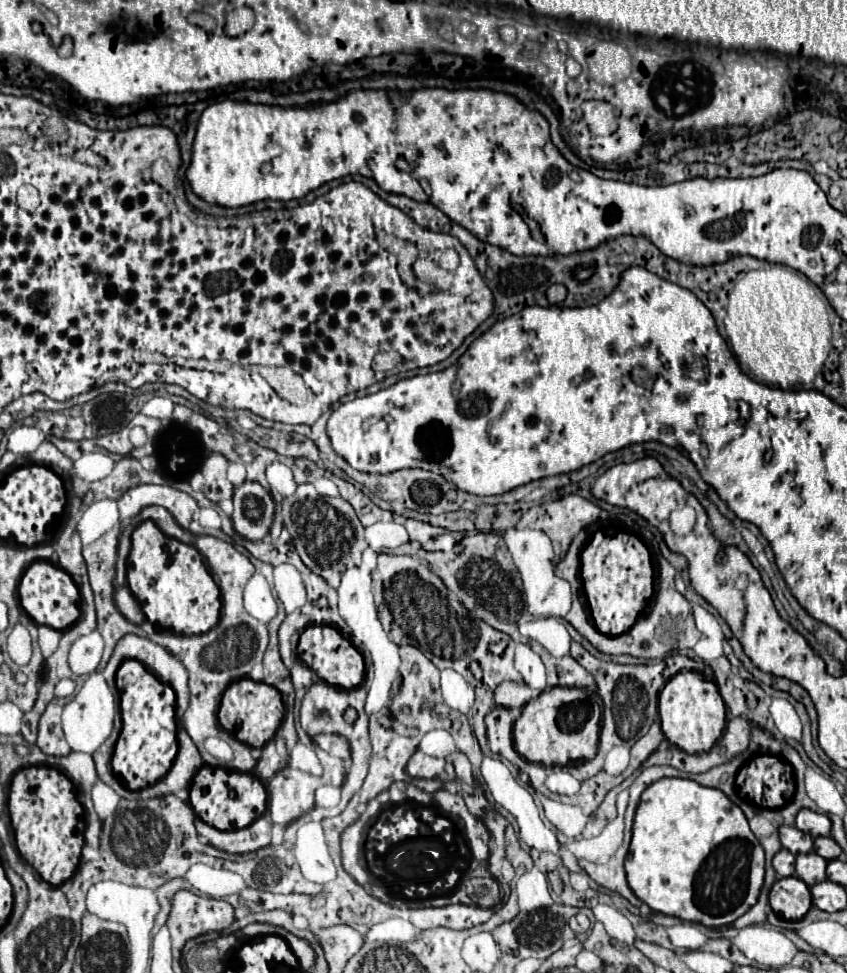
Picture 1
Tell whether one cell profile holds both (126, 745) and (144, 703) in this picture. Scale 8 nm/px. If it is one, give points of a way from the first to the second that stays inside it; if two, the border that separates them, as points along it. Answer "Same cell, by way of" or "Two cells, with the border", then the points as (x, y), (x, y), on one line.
Same cell, by way of (139, 724)

